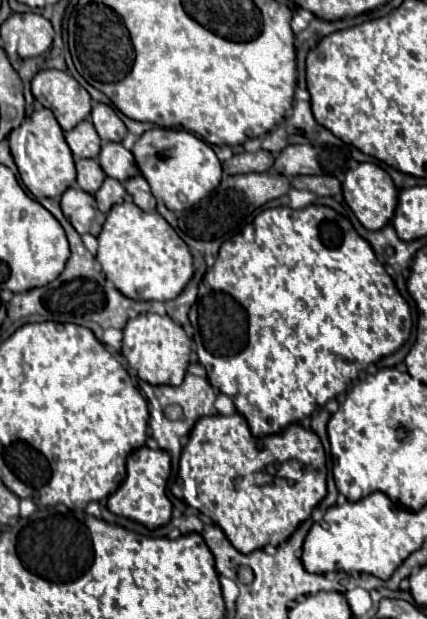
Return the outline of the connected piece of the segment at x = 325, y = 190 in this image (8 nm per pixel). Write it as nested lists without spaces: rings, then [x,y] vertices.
[[[296,175],[296,177],[292,177],[292,187],[308,189],[308,191],[312,191],[316,195],[338,195],[340,193],[340,183],[334,177]]]

